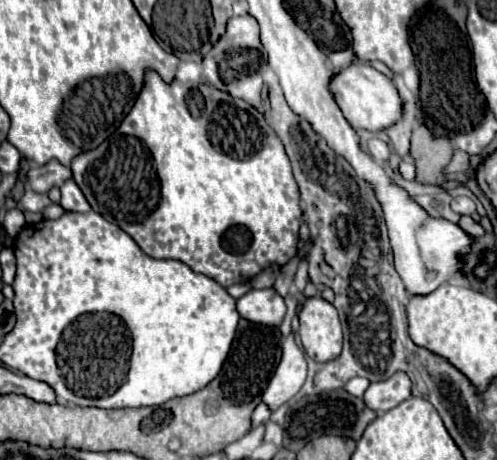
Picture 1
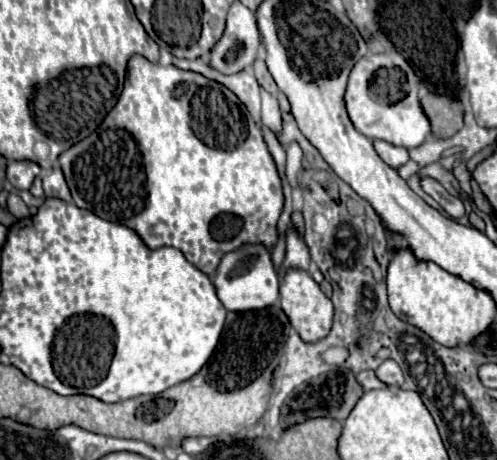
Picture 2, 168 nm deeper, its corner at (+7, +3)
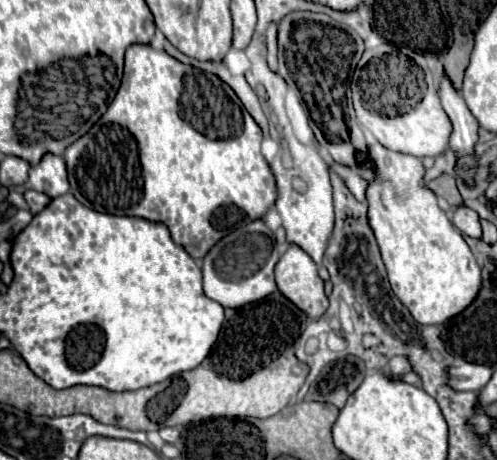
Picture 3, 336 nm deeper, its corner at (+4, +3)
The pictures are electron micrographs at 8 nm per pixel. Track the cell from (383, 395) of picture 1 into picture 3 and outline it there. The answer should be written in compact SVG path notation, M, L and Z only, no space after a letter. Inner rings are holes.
M395 355L389 359L389 367L391 367L391 373L393 375L405 375L409 373L413 367L411 367L411 361L403 355Z

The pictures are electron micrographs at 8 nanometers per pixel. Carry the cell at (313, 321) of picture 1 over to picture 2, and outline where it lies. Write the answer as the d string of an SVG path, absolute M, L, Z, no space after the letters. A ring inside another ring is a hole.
M292 269L286 273L286 277L280 283L280 303L282 303L282 311L290 319L290 325L298 331L302 341L316 343L330 333L332 317L334 317L332 301L322 293L318 283L306 271Z

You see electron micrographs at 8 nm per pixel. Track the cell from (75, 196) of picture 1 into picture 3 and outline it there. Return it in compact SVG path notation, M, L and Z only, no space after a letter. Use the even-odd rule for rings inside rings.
M45 153L37 165L31 165L25 187L41 191L41 193L49 195L51 199L67 193L69 181L67 181L67 167L65 167L63 157Z

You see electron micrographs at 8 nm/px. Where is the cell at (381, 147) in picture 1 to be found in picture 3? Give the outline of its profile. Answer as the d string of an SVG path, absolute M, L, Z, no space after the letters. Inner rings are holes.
M369 143L367 155L375 163L373 183L367 185L367 193L365 193L367 207L369 207L367 219L369 219L369 227L375 233L377 245L381 249L381 257L387 267L391 289L399 297L399 301L409 309L415 321L423 325L429 323L441 325L443 321L447 321L447 317L455 317L475 299L475 293L479 293L479 285L481 285L481 267L477 265L477 259L469 249L469 245L465 243L463 235L453 227L445 211L439 207L437 195L421 183L425 175L425 167L421 159L413 155L395 153L383 147L381 143Z

